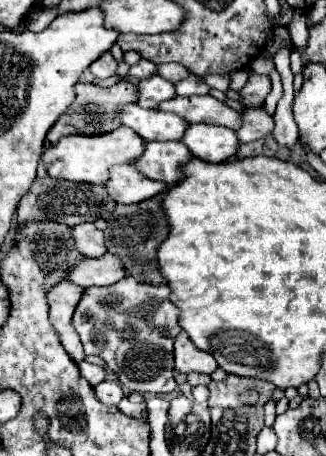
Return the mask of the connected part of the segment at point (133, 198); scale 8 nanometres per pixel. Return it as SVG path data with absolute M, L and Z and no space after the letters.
M119 164L109 170L109 180L105 182L105 188L117 204L137 204L159 194L165 184L139 176L139 172L131 168L131 164Z

